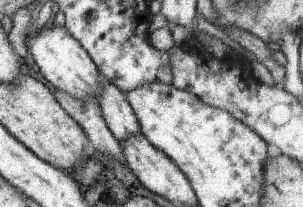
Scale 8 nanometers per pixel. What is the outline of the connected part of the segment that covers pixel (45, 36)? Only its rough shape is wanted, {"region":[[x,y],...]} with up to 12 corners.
{"region":[[66,26],[26,39],[56,90],[97,96],[101,72]]}

